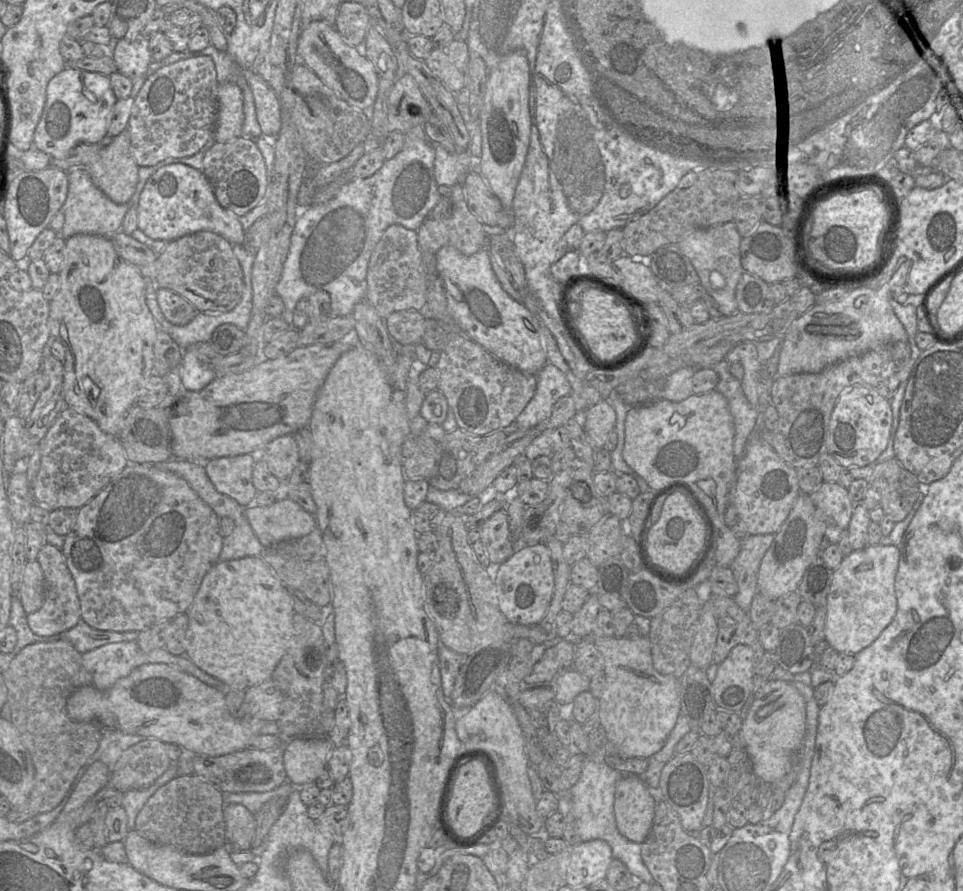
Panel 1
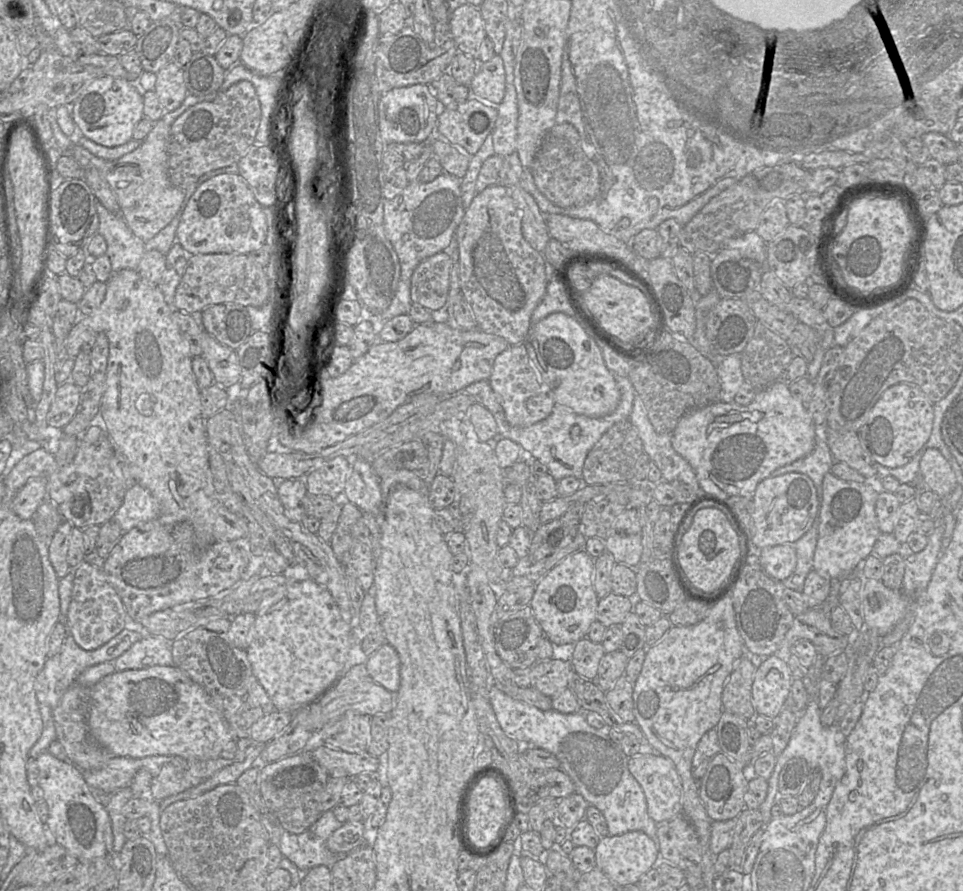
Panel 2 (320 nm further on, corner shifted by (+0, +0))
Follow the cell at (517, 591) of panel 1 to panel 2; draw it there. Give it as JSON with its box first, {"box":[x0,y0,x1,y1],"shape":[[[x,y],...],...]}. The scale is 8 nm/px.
{"box":[529,550,599,645],"shape":[[[579,550],[554,566],[535,584],[529,607],[546,636],[554,645],[575,644],[586,638],[590,625],[597,620],[599,598],[593,586],[595,559]]]}

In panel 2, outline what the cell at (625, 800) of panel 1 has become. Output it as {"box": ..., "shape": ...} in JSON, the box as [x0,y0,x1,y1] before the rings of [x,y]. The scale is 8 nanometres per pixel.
{"box":[628,754,682,824],"shape":[[[661,754],[629,757],[628,769],[642,787],[649,816],[658,824],[682,815],[681,781],[673,761]]]}

